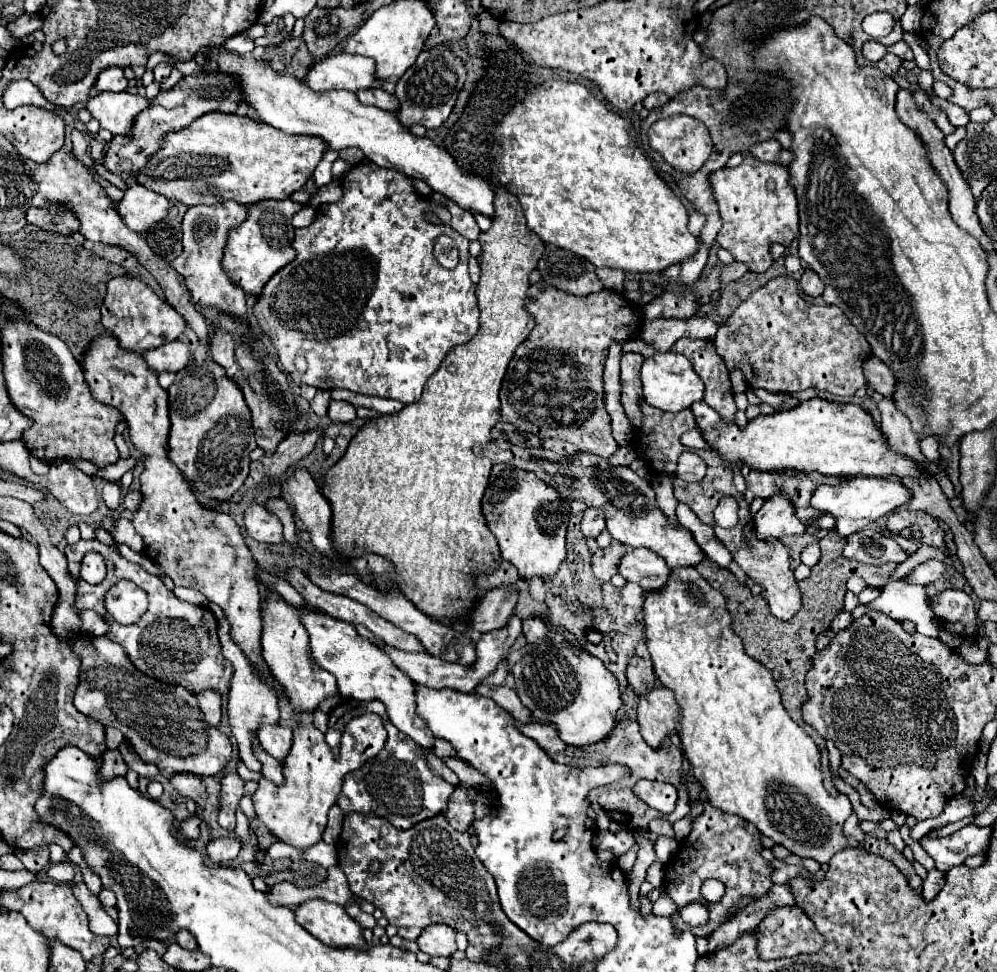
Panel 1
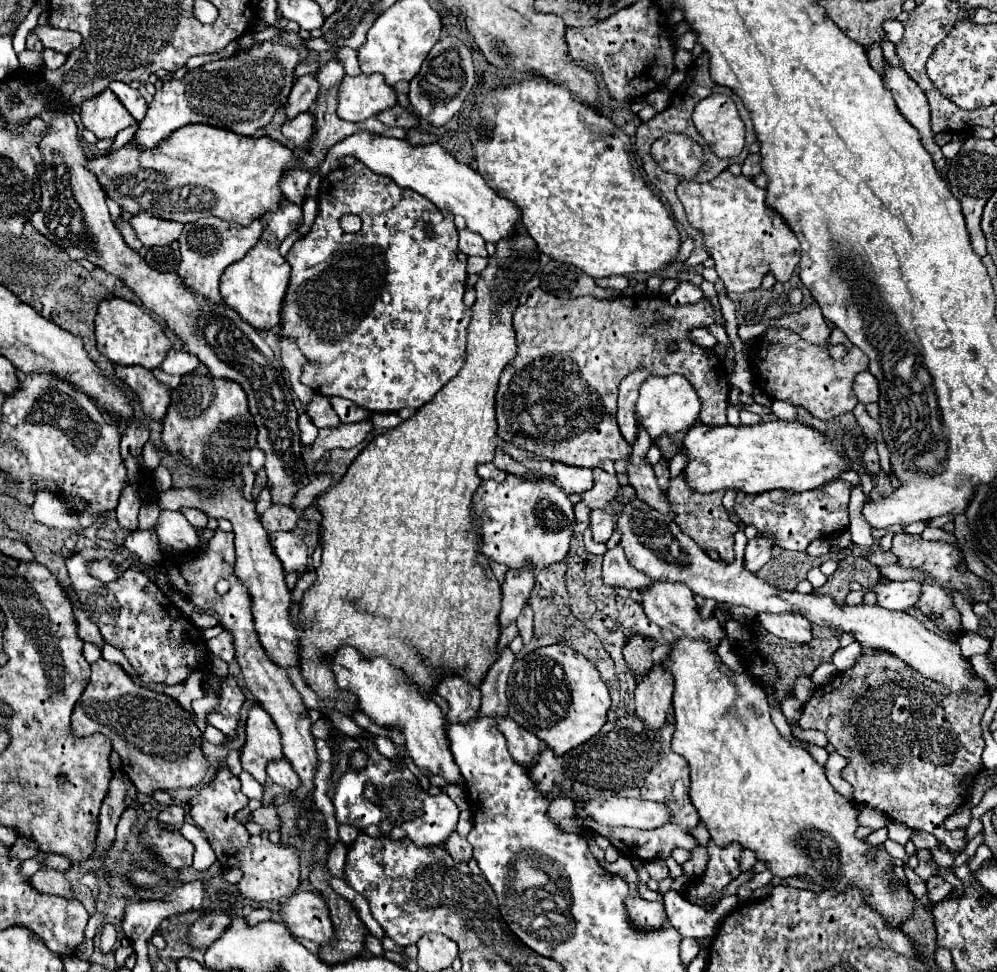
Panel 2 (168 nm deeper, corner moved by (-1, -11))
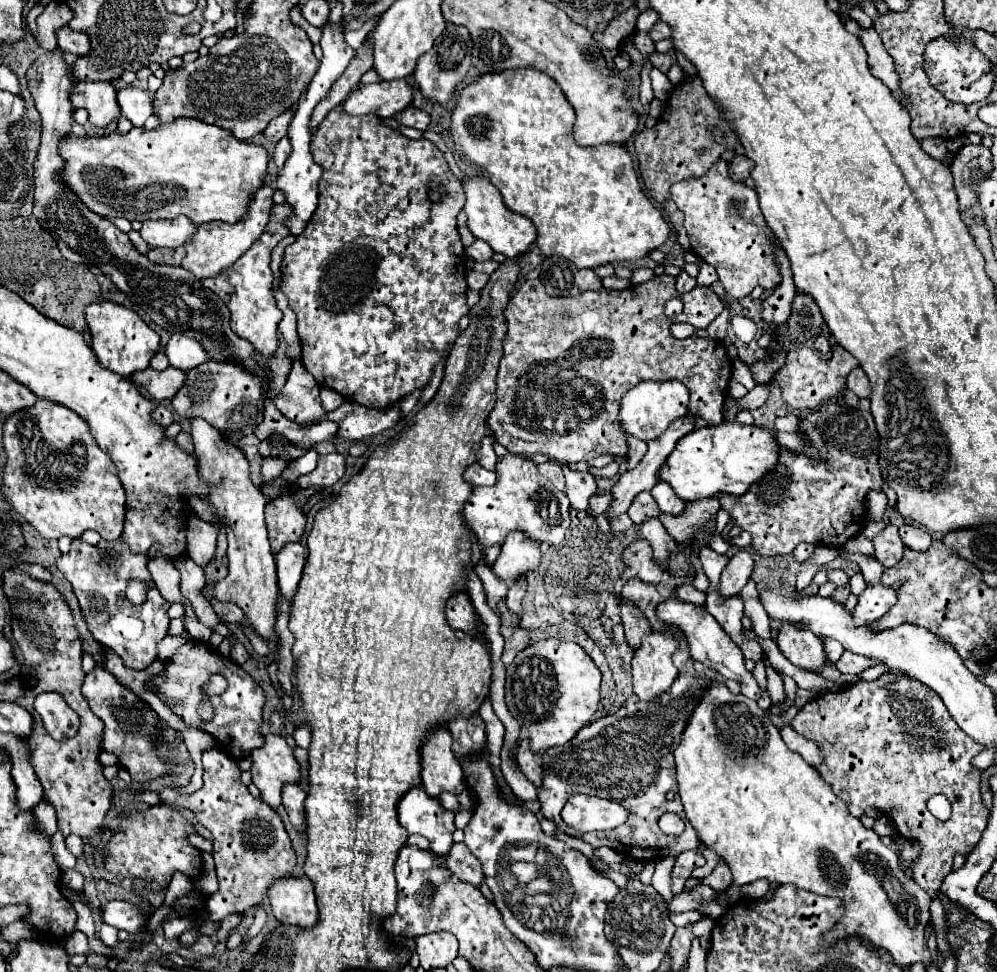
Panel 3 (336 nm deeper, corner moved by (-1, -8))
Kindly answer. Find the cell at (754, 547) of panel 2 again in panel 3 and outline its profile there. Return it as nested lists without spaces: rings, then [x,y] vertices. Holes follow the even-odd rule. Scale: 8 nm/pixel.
[[[739,549],[739,553],[735,553],[729,561],[729,565],[723,569],[721,573],[721,581],[719,581],[719,593],[723,597],[733,597],[737,595],[745,583],[749,581],[751,573],[753,573],[753,555],[749,553],[749,549]]]

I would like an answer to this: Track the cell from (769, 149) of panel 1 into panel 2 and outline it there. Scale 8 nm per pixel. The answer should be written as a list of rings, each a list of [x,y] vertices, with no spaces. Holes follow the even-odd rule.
[[[749,154],[743,162],[743,168],[741,168],[741,174],[745,174],[747,178],[753,178],[761,172],[761,156],[759,154]]]

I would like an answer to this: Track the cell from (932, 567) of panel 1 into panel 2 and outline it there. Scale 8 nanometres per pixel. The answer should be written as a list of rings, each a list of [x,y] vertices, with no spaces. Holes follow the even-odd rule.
[[[877,582],[873,592],[877,594],[877,606],[887,610],[907,610],[919,598],[919,582]]]

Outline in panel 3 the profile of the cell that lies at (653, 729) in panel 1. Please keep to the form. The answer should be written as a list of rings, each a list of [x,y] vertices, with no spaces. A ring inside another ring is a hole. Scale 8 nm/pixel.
[[[651,633],[643,637],[641,647],[635,651],[631,661],[633,693],[641,701],[653,701],[673,685],[679,673],[671,661],[675,651],[677,641],[669,635]]]

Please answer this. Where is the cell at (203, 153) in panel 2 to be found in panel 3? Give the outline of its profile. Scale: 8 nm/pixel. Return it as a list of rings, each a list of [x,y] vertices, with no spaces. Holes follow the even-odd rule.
[[[175,119],[173,123],[167,123],[165,127],[159,125],[157,129],[145,131],[139,127],[133,127],[129,133],[119,135],[119,133],[111,133],[109,137],[67,137],[61,141],[59,145],[59,153],[65,159],[65,169],[63,169],[63,179],[65,183],[79,195],[79,199],[97,215],[101,217],[125,217],[129,221],[147,221],[147,219],[175,219],[179,215],[189,217],[195,225],[199,223],[207,223],[207,221],[225,221],[225,223],[239,223],[247,217],[247,209],[253,201],[253,195],[263,187],[265,177],[267,177],[267,163],[269,163],[269,155],[267,149],[255,143],[247,143],[247,141],[239,141],[237,137],[231,137],[231,133],[227,133],[227,129],[219,129],[215,125],[207,125],[199,119]]]

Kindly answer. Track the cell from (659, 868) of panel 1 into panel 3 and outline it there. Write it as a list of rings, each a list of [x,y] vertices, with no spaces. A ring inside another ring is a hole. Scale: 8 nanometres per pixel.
[[[683,851],[677,857],[671,873],[671,885],[675,893],[681,893],[685,889],[685,881],[691,877],[691,871],[699,865],[705,865],[705,859],[699,851]]]

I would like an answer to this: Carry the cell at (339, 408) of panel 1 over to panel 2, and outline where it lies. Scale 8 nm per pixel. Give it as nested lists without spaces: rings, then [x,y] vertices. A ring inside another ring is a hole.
[[[313,394],[313,398],[307,404],[303,404],[303,410],[317,428],[333,428],[341,424],[339,416],[329,404],[329,398],[323,398],[319,394]]]

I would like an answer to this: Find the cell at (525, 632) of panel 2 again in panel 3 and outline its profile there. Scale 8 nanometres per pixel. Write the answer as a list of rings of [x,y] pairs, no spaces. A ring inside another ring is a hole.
[[[519,579],[517,583],[511,585],[509,593],[507,593],[507,607],[509,611],[513,611],[517,617],[521,617],[521,599],[525,595],[525,589],[527,589],[527,581],[525,579]]]

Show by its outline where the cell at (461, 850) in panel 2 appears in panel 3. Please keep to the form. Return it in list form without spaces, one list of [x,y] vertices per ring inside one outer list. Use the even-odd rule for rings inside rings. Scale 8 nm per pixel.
[[[453,843],[451,851],[445,855],[447,867],[461,879],[467,883],[473,883],[479,887],[479,883],[483,881],[483,871],[481,871],[481,863],[473,857],[473,853],[469,853],[465,843]]]

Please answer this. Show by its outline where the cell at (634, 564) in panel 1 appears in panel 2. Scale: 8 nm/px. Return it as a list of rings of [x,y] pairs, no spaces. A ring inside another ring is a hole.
[[[653,582],[651,586],[643,588],[643,608],[645,614],[651,622],[655,622],[657,626],[669,630],[675,638],[687,636],[693,640],[703,640],[709,644],[711,650],[717,650],[717,646],[723,640],[723,626],[717,618],[701,618],[697,604],[693,600],[693,594],[689,592],[689,588],[685,584],[667,584],[667,582]]]

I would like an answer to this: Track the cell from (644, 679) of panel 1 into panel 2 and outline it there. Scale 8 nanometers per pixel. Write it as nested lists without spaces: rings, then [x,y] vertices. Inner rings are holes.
[[[631,636],[627,640],[627,644],[623,646],[623,656],[627,666],[633,670],[635,678],[641,680],[641,676],[645,672],[649,672],[649,668],[653,666],[653,658],[651,652],[655,648],[655,640],[647,638],[647,636]]]

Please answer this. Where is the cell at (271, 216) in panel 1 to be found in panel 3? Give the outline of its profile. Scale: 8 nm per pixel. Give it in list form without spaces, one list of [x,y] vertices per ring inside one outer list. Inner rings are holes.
[[[281,203],[281,205],[273,205],[271,207],[271,219],[263,231],[263,235],[251,245],[251,249],[241,255],[231,267],[227,267],[225,271],[221,271],[217,277],[213,279],[203,279],[201,283],[211,289],[213,293],[217,293],[223,303],[229,307],[231,311],[231,329],[251,341],[255,345],[255,349],[259,349],[265,357],[273,355],[275,349],[277,349],[277,325],[283,317],[283,313],[279,311],[277,303],[275,303],[275,297],[273,297],[273,291],[271,291],[271,285],[273,285],[273,273],[271,273],[271,251],[275,249],[275,245],[289,235],[289,229],[287,229],[287,221],[291,219],[293,215],[293,209],[291,205],[287,203]]]

